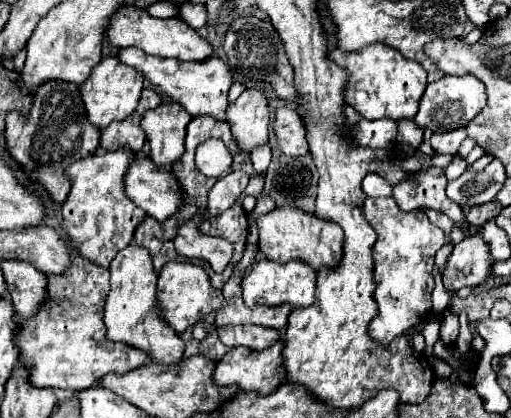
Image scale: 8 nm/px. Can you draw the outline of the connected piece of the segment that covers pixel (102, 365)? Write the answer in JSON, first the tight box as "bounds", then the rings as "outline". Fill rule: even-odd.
{"bounds":[17,256,151,392],"outline":[[[81,256],[73,258],[73,264],[65,274],[49,276],[51,300],[41,306],[37,316],[25,320],[17,334],[17,346],[21,350],[19,362],[31,366],[31,384],[79,392],[97,384],[109,372],[125,374],[151,360],[147,352],[107,338],[103,324],[107,292],[109,268],[97,266]]]}

